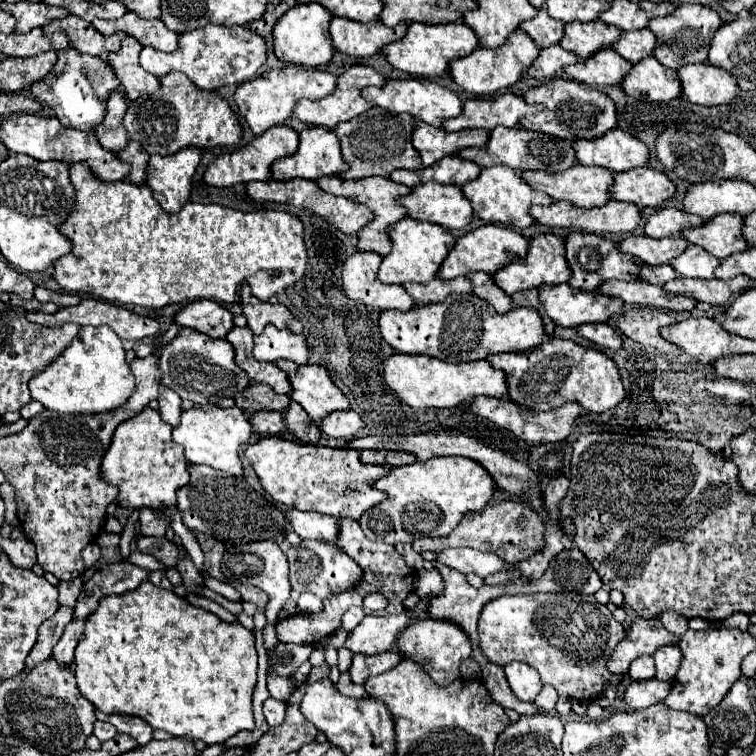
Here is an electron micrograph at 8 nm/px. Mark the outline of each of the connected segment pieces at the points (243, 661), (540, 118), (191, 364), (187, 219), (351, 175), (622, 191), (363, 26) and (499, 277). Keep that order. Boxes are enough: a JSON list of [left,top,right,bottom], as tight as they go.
[[75,581,257,745],[523,79,615,141],[157,329,251,405],[53,163,307,307],[335,107,423,179],[609,167,675,207],[329,17,407,57],[493,233,571,295]]

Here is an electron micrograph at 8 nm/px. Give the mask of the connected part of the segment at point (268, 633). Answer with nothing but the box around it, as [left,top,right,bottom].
[263,625,279,655]

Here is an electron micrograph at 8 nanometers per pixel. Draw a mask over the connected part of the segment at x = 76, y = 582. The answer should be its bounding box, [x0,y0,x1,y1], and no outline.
[57,577,83,607]

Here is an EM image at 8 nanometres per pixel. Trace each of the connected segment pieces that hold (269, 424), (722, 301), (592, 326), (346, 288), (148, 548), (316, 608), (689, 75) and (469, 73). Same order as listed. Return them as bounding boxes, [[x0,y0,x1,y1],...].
[[249,411,289,437],[663,277,731,305],[577,323,621,349],[343,253,413,311],[137,537,181,569],[297,593,322,614],[677,63,737,105],[449,29,539,95]]

